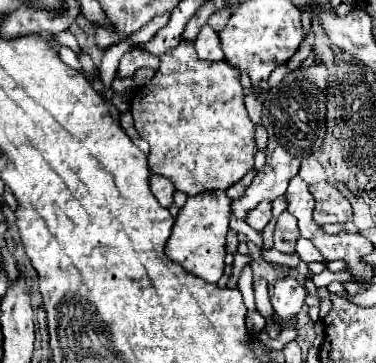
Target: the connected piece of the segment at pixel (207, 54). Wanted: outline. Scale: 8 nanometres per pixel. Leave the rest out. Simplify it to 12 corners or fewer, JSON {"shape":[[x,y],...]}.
{"shape":[[204,26],[194,42],[202,60],[222,60],[218,34]]}

